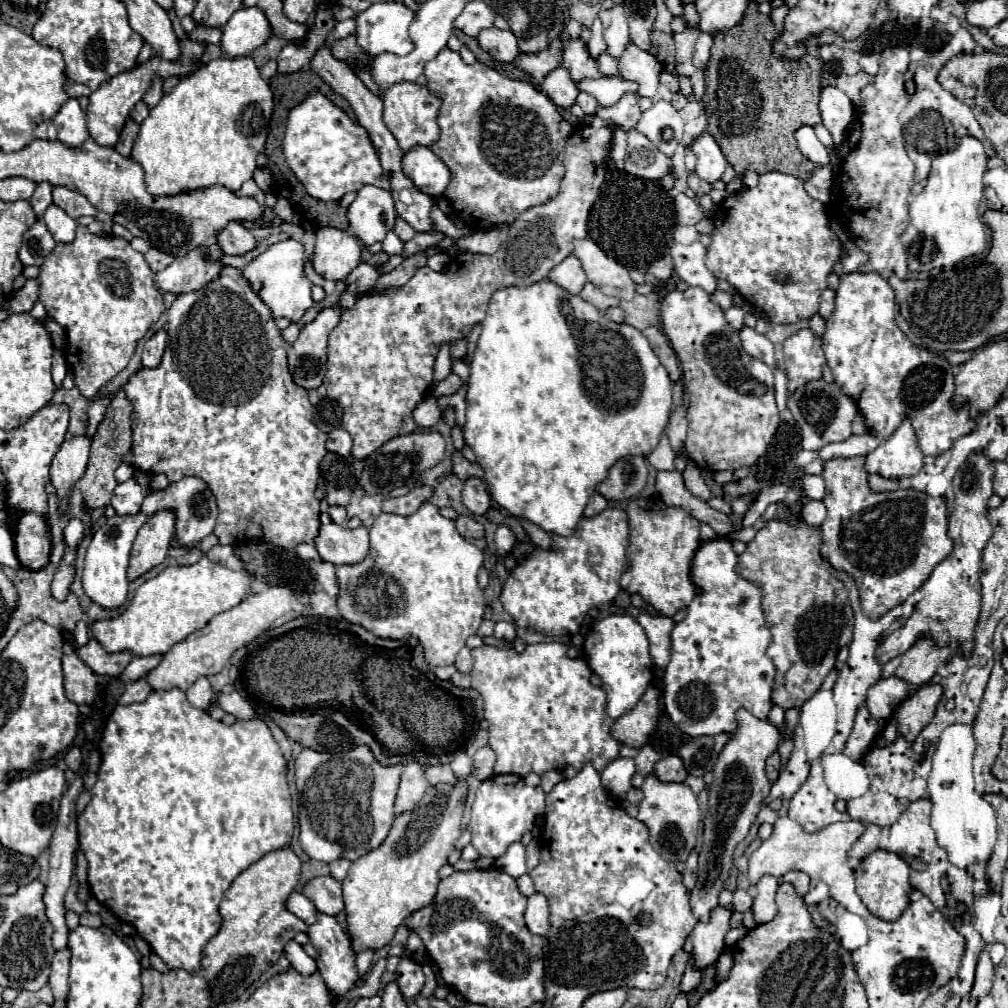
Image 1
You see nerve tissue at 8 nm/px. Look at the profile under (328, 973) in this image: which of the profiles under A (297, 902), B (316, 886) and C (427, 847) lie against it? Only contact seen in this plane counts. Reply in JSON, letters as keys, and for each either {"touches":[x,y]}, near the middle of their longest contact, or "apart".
{"A":{"touches":[315,919]},"B":{"touches":[325,913]},"C":{"touches":[350,944]}}

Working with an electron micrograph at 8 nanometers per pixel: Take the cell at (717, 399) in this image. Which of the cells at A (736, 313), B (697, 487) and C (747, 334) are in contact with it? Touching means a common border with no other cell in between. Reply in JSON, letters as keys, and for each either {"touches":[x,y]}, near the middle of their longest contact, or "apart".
{"A":{"touches":[728,322]},"B":{"touches":[695,464]},"C":{"touches":[751,355]}}

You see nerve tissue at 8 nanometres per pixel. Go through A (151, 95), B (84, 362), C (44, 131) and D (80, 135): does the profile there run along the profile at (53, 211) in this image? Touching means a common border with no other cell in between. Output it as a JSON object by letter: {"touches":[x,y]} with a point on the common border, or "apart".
{"A":"apart","B":{"touches":[74,236]},"C":"apart","D":"apart"}

